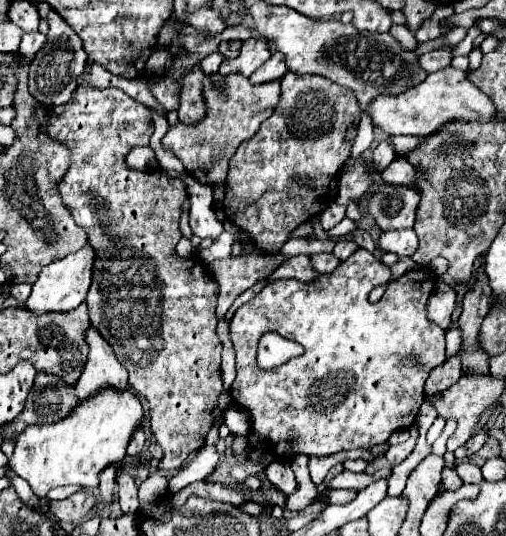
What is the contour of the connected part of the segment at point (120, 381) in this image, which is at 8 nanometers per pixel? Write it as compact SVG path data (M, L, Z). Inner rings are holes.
M88 327L84 333L84 341L88 345L88 359L84 363L82 375L76 381L78 401L88 399L94 391L102 387L118 387L124 389L128 381L128 371L116 359L110 343L94 329Z

